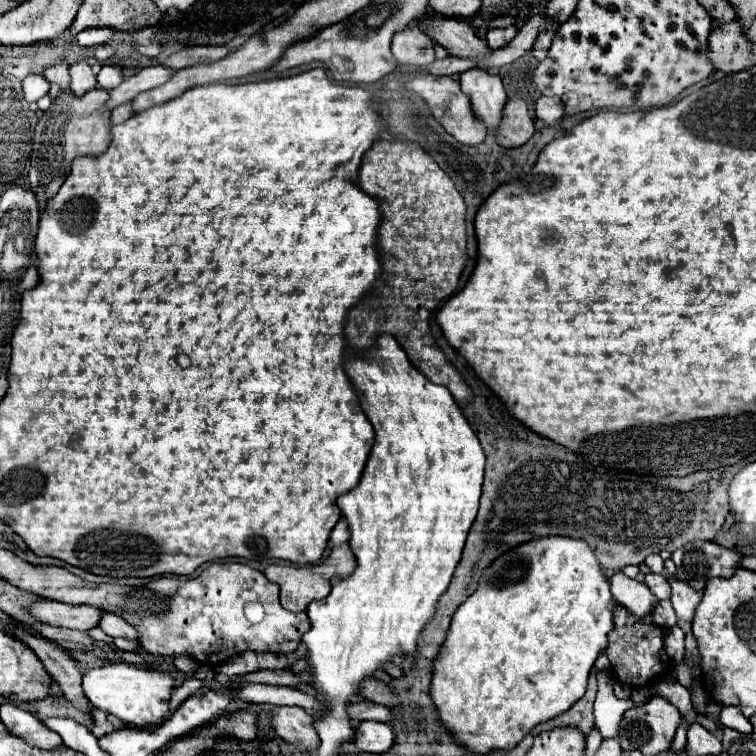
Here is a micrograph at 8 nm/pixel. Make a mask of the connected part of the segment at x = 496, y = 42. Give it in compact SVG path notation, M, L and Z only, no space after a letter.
M513 25L507 27L507 29L491 29L487 33L487 45L489 45L489 49L497 51L497 49L505 47L515 37L515 33L517 33L517 29Z

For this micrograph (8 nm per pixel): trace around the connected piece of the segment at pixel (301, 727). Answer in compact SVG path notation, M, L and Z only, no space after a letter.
M277 705L271 713L271 725L277 735L289 743L303 745L303 749L317 749L319 735L311 727L313 715L299 707L285 707Z

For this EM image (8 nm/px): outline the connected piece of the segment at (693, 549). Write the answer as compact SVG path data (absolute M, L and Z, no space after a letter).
M691 541L673 553L677 579L697 585L701 591L709 577L731 577L739 557L739 553L713 541Z

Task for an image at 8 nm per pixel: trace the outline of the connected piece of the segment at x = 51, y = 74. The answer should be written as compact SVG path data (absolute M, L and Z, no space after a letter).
M57 63L49 69L45 69L43 75L49 79L49 83L57 83L61 87L61 91L69 89L69 67L67 67L67 63Z

